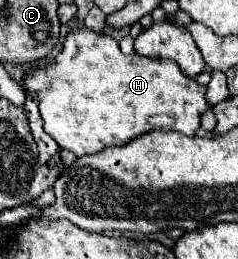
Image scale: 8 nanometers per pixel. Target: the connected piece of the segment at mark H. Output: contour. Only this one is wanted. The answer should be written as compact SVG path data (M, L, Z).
M75 27L69 31L57 59L43 67L27 69L23 75L23 89L27 95L39 97L43 129L57 141L61 149L69 149L77 157L99 153L105 147L127 145L131 139L151 129L173 129L183 135L195 135L201 113L209 109L205 101L207 87L199 85L193 77L187 77L177 63L153 61L139 57L137 53L123 55L119 43L113 37L95 33L87 27Z

